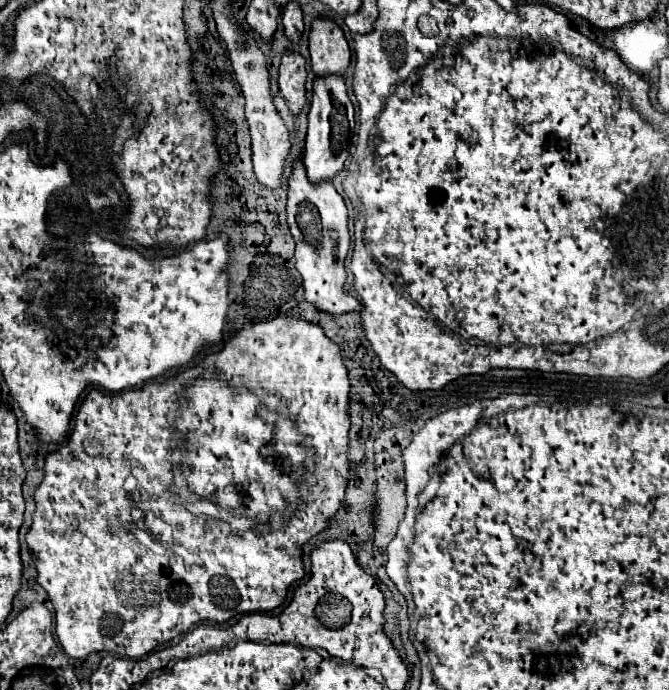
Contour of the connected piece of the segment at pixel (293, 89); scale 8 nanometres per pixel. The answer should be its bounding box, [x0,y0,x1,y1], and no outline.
[279,52,307,116]

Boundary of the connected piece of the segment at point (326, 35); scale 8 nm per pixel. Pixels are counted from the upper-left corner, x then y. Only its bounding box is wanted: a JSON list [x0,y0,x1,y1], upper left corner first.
[309,20,351,78]

